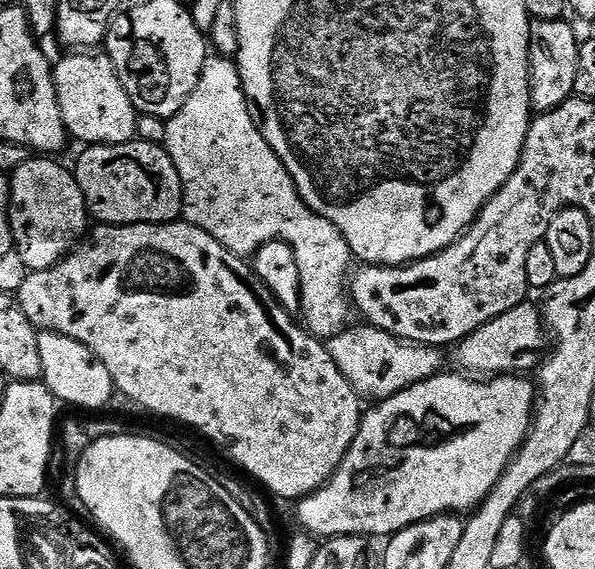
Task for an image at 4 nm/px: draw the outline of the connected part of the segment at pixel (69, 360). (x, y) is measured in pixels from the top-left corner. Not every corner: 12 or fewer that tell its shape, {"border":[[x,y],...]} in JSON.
{"border":[[40,333],[42,380],[57,402],[114,398],[106,363],[60,333]]}

